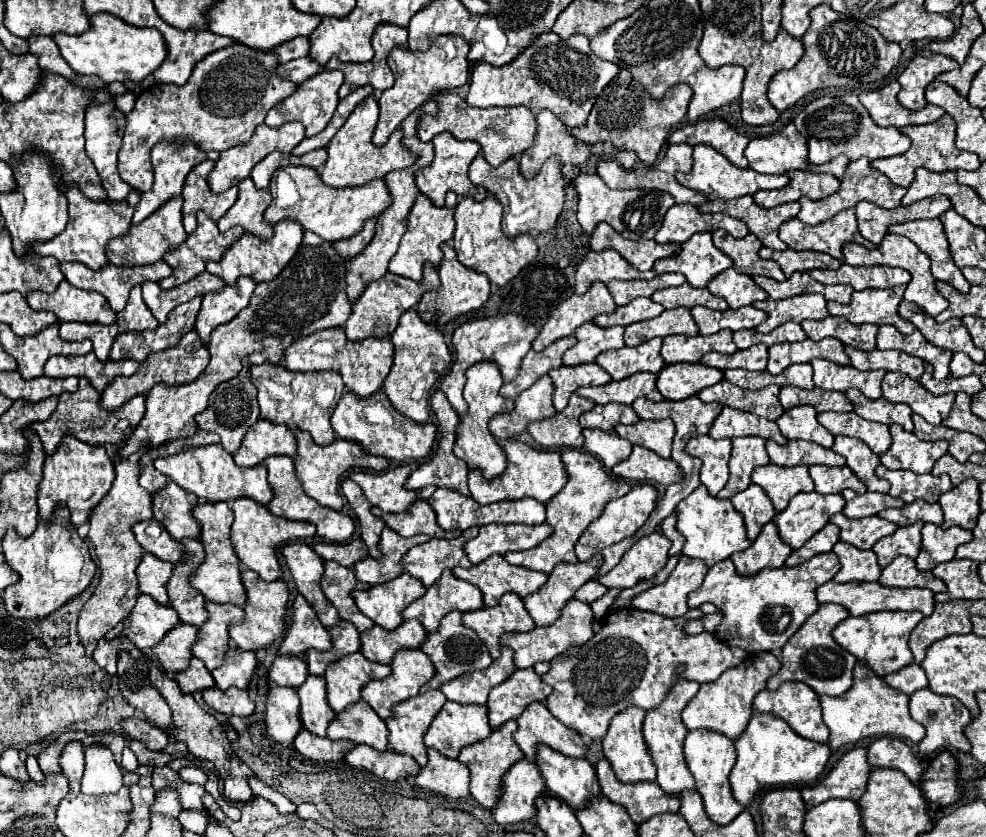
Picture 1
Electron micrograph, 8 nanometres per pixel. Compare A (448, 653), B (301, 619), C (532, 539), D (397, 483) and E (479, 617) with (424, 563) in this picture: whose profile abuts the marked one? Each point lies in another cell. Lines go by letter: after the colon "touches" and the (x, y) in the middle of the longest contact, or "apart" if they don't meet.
A: apart
B: apart
C: touches (466, 553)
D: apart
E: apart

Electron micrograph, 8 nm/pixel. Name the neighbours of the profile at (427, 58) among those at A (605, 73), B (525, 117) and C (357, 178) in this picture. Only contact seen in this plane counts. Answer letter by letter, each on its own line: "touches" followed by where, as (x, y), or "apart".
A: touches (469, 73)
B: touches (440, 90)
C: touches (376, 126)

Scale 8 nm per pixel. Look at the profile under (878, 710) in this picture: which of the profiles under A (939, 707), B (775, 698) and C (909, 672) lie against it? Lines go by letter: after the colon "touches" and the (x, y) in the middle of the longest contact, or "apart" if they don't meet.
A: touches (916, 721)
B: touches (823, 719)
C: touches (894, 688)

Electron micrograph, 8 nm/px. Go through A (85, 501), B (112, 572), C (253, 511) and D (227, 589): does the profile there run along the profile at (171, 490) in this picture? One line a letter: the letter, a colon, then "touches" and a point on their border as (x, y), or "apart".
A: apart
B: touches (151, 506)
C: apart
D: touches (196, 521)

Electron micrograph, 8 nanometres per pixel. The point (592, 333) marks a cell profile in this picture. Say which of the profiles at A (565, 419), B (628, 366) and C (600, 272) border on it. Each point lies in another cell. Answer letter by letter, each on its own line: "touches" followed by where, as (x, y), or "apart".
A: apart
B: touches (608, 350)
C: apart

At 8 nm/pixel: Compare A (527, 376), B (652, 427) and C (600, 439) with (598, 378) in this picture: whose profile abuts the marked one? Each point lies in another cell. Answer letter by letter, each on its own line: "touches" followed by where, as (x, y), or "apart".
A: touches (554, 368)
B: apart
C: apart

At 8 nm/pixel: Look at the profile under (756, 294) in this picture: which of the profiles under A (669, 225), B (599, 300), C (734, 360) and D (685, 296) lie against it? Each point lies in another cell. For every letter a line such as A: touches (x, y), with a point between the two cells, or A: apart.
A: apart
B: apart
C: apart
D: touches (718, 295)

